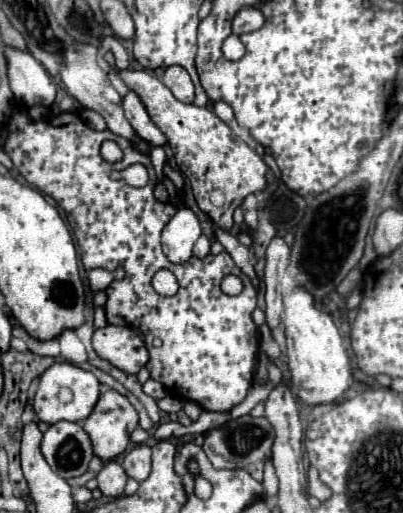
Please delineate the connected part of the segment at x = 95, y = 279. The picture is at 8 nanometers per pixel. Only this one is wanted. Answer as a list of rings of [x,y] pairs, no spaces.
[[[121,267],[113,272],[103,270],[103,268],[93,268],[93,270],[89,272],[89,284],[91,284],[91,288],[97,292],[97,290],[105,290],[105,288],[109,286],[109,282],[120,280],[124,277],[125,272]]]

